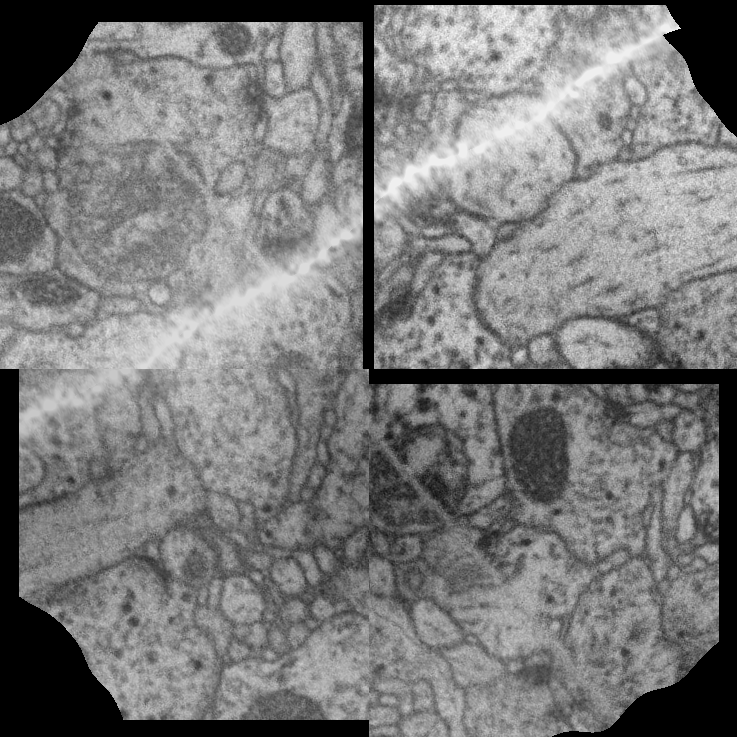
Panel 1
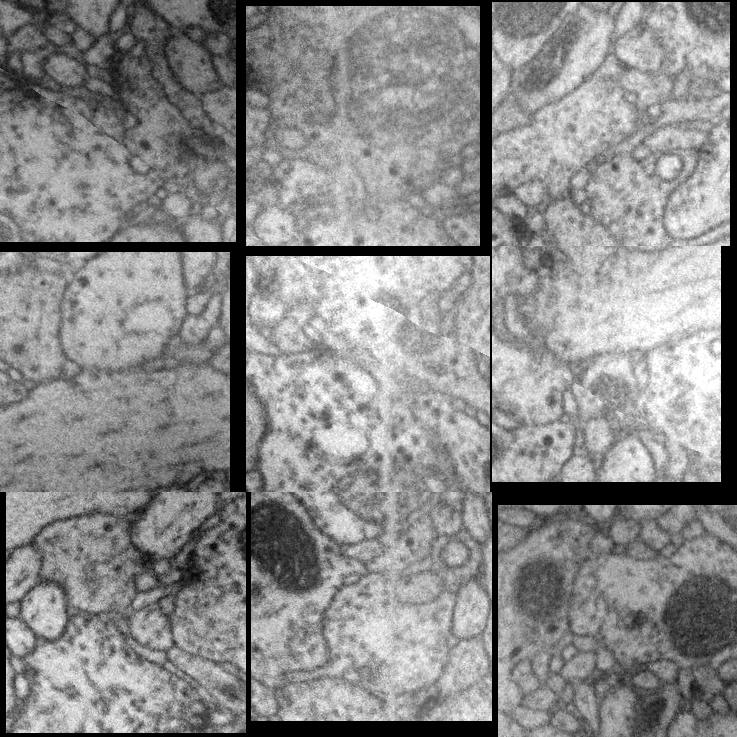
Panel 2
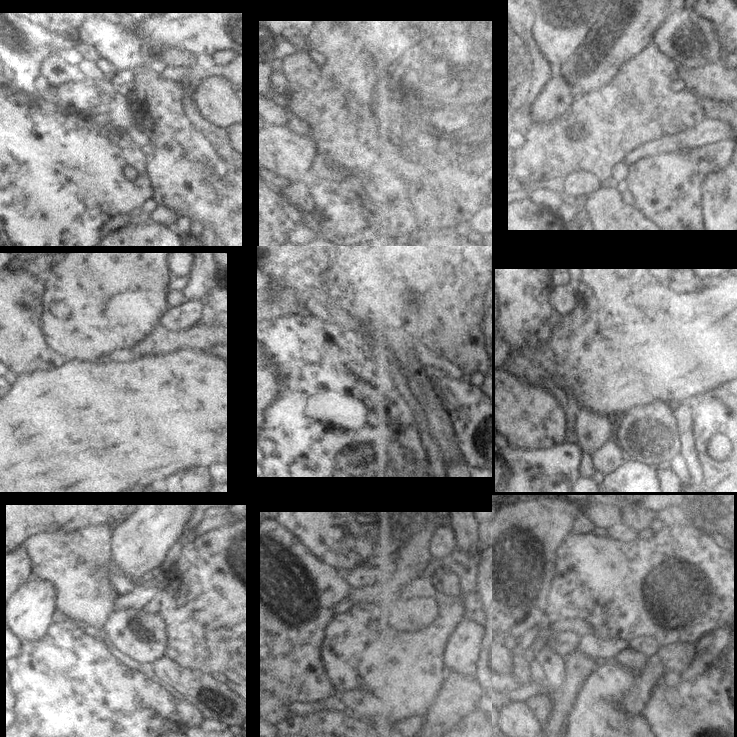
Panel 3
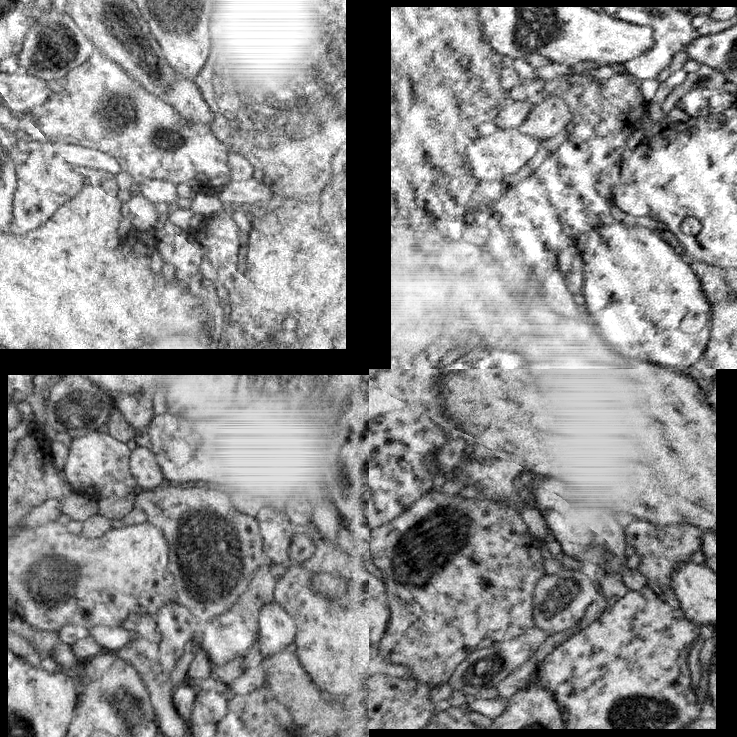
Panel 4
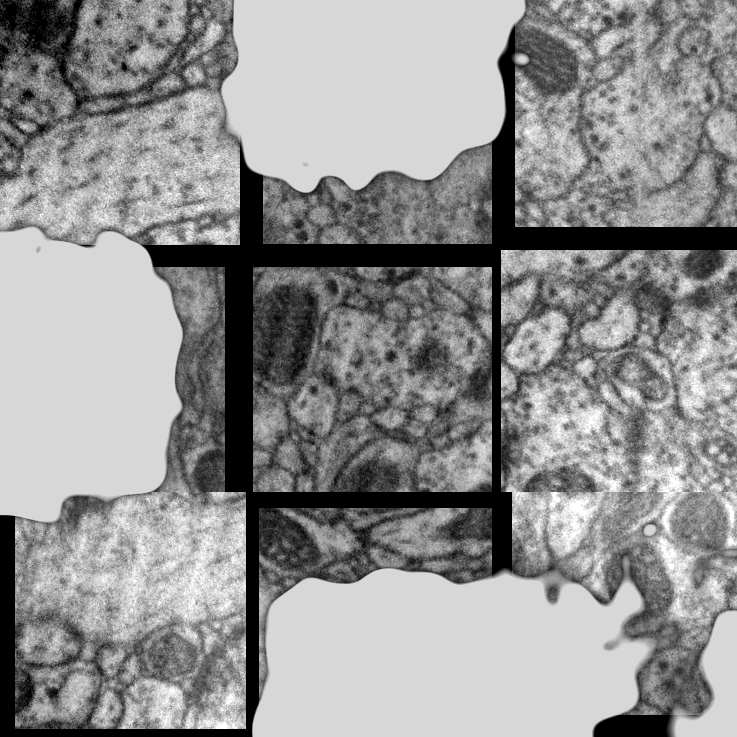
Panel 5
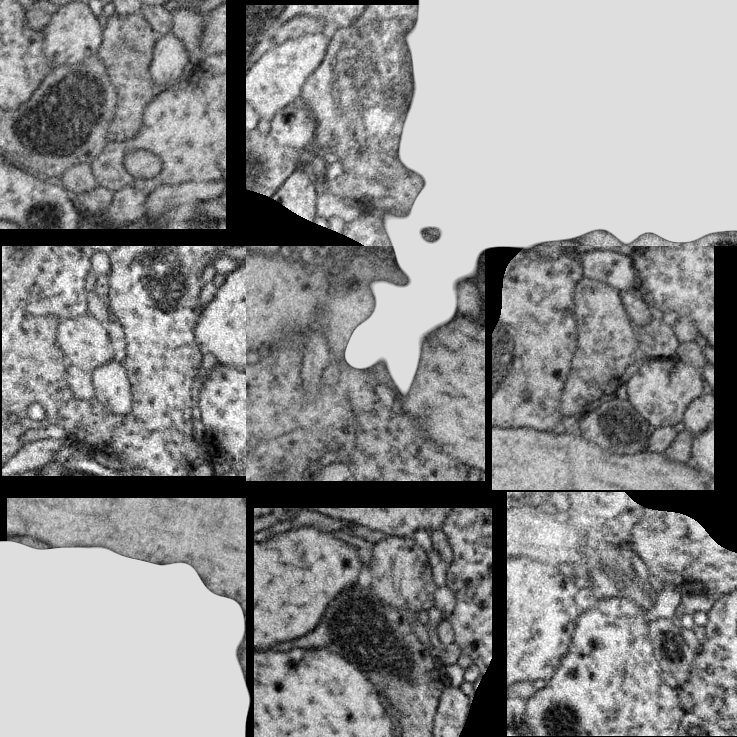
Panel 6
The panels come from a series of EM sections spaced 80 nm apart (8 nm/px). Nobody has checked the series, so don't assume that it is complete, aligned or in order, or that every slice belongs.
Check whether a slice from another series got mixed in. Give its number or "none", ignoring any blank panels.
none

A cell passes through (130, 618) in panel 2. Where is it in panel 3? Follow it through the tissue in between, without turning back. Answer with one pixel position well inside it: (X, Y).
(142, 636)

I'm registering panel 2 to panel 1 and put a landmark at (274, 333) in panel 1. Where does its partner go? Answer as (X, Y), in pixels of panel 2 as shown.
(367, 273)

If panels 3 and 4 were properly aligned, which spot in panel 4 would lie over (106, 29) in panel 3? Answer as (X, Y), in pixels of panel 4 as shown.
(664, 35)

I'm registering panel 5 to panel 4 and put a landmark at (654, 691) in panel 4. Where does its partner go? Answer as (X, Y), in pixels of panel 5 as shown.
(544, 469)

